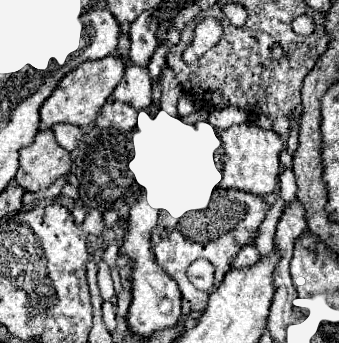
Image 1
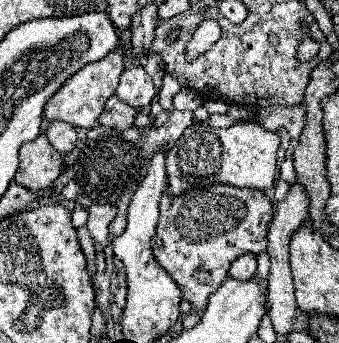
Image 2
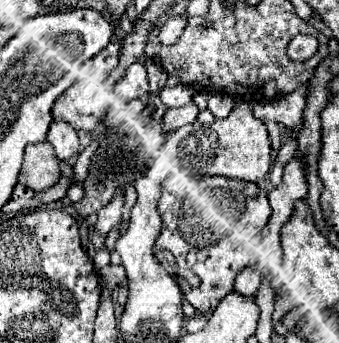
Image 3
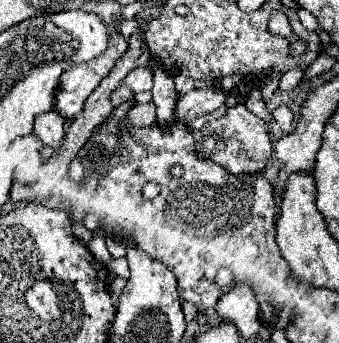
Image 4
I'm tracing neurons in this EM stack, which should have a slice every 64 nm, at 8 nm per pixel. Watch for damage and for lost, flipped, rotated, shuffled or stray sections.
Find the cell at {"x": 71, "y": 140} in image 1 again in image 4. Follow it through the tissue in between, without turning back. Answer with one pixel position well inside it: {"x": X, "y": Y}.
{"x": 49, "y": 126}

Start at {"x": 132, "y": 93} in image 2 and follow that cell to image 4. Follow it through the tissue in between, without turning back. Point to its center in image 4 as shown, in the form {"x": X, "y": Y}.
{"x": 141, "y": 80}

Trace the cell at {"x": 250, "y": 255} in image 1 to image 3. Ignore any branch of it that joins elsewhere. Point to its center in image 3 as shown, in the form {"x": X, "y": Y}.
{"x": 248, "y": 283}

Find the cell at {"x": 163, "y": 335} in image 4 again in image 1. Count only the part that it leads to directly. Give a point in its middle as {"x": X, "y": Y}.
{"x": 157, "y": 304}

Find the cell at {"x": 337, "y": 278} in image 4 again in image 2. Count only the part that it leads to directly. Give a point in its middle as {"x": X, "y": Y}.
{"x": 327, "y": 282}

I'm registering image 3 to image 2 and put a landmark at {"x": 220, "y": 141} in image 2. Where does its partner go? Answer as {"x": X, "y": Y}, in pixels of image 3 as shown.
{"x": 216, "y": 137}

